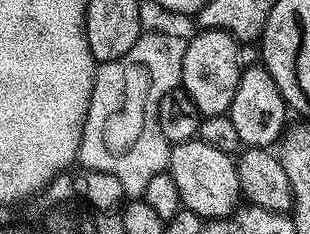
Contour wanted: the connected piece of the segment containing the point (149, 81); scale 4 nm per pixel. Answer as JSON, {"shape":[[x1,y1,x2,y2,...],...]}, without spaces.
{"shape":[[150,31,139,36,125,57,98,64,77,156,87,168,111,175,129,199,142,198,150,178,170,164,172,144,161,133,159,106,165,93,180,86,187,48,184,36]]}

